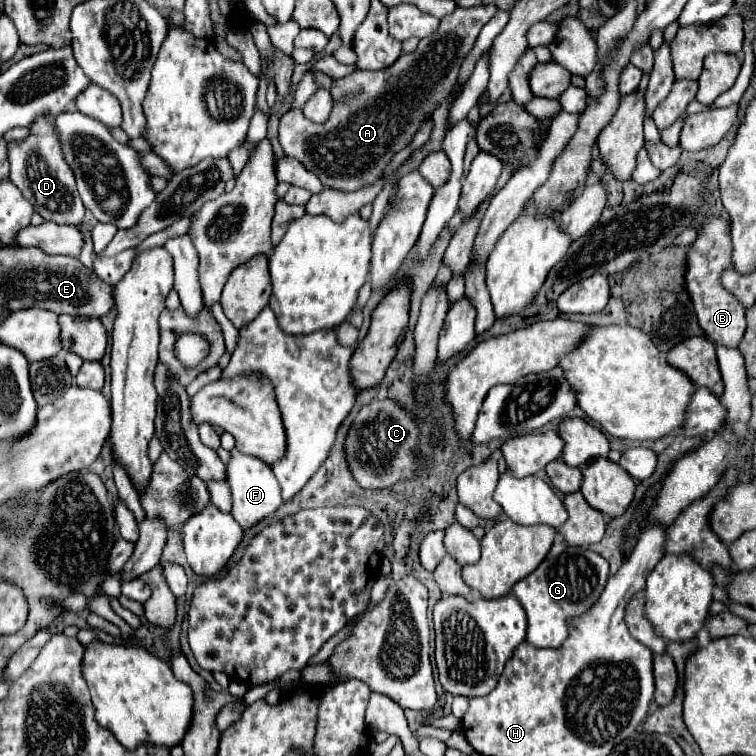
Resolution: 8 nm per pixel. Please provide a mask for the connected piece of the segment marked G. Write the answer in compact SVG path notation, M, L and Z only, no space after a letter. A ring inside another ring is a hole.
M558 540L544 562L526 578L514 584L512 592L520 600L528 616L528 634L526 640L538 648L558 648L570 632L570 618L582 616L586 610L598 602L608 580L608 560L600 554L568 546Z

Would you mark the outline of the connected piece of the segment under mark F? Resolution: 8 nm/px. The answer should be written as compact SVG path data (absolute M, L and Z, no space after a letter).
M236 448L230 450L230 460L226 464L226 482L232 492L232 514L242 528L254 526L256 522L278 510L278 506L282 504L280 486L278 480L274 478L272 468L266 466L266 462L262 462L260 458L242 454Z

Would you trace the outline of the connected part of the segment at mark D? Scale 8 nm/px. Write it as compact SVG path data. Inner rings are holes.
M42 114L42 118L38 118L38 122L34 122L34 126L30 126L28 130L30 134L22 142L8 144L12 184L22 192L22 196L32 204L32 208L40 212L44 220L78 226L84 218L86 208L80 200L80 194L76 192L74 172L64 160L62 144L58 140L58 132L54 126L54 116Z

